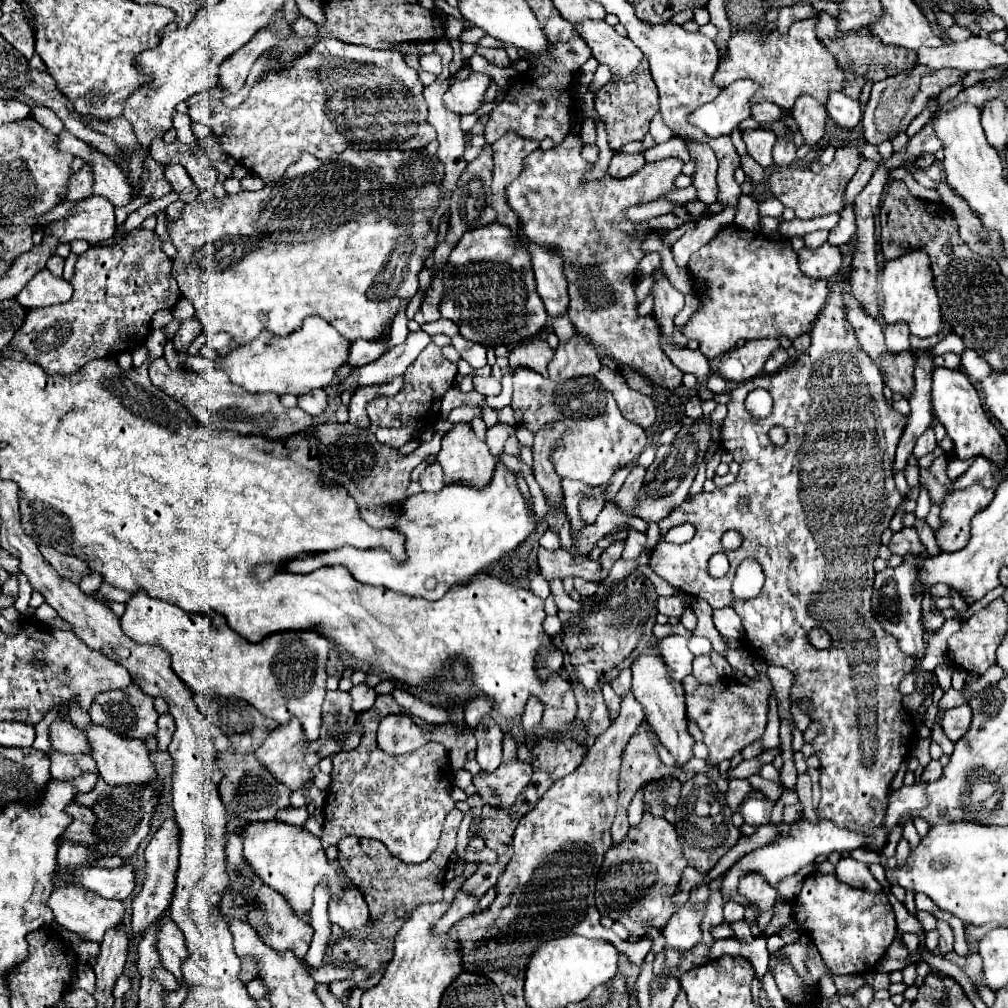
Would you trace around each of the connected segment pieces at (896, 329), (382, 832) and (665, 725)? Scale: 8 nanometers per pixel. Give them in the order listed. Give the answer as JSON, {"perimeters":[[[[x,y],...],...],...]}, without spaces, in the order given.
{"perimeters":[[[[906,322],[888,324],[884,328],[884,334],[886,334],[886,346],[890,352],[904,352],[910,348],[910,342],[908,342],[910,330],[908,330]]],[[[360,716],[364,736],[358,748],[336,754],[332,784],[324,804],[322,848],[338,844],[344,836],[366,836],[384,842],[392,856],[418,864],[436,850],[446,814],[454,808],[450,798],[450,770],[446,770],[448,754],[438,742],[428,742],[412,754],[384,754],[376,742],[376,716]]],[[[656,638],[650,640],[650,644],[642,650],[640,658],[632,664],[632,694],[642,704],[646,722],[658,734],[658,740],[662,742],[662,746],[674,756],[676,766],[682,768],[690,758],[694,758],[694,754],[692,754],[694,738],[688,732],[684,688],[680,682],[670,680],[670,676],[666,674],[666,666],[664,666],[662,658],[658,658],[656,642],[658,642]]]]}

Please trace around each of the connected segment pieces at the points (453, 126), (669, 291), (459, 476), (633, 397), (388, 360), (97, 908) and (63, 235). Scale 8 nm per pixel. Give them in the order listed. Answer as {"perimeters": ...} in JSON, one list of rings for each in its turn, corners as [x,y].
{"perimeters":[[[[434,82],[426,86],[424,98],[428,104],[428,122],[436,128],[438,136],[438,160],[444,164],[444,180],[440,184],[440,198],[444,198],[448,192],[454,190],[456,180],[460,178],[462,170],[466,168],[466,162],[462,158],[466,138],[460,130],[460,118],[458,114],[446,110],[442,106],[442,96],[448,90],[448,82]]],[[[662,266],[652,270],[654,286],[652,286],[652,296],[654,296],[654,314],[662,326],[664,336],[672,340],[672,330],[674,330],[674,316],[684,308],[684,294],[678,292],[666,278],[666,272]]],[[[460,422],[456,424],[444,438],[442,438],[442,450],[438,454],[438,464],[444,468],[444,482],[446,484],[464,484],[472,488],[486,488],[494,476],[496,470],[496,460],[488,452],[488,446],[476,438],[474,430]]],[[[602,366],[602,370],[596,374],[596,378],[602,382],[602,386],[608,392],[612,392],[624,418],[628,418],[630,422],[634,422],[642,428],[648,428],[650,424],[654,424],[654,420],[656,420],[654,400],[638,394],[636,390],[630,390],[630,386],[626,386],[626,382],[618,370],[612,372],[606,366]]],[[[422,330],[418,332],[410,332],[404,344],[398,344],[394,348],[390,348],[386,354],[382,354],[382,358],[378,358],[376,362],[370,362],[366,366],[360,366],[356,370],[354,376],[350,376],[348,380],[344,380],[338,390],[358,390],[360,386],[370,386],[370,384],[382,384],[388,382],[396,376],[402,376],[406,372],[406,368],[416,360],[416,356],[430,344],[430,336]]],[[[72,866],[58,868],[56,872],[58,872],[56,876],[62,880],[62,886],[54,886],[54,890],[48,898],[48,906],[54,914],[54,920],[70,932],[82,934],[92,942],[102,942],[102,934],[106,930],[110,930],[112,926],[118,926],[124,920],[124,904],[106,900],[106,898],[86,890],[84,886],[78,886],[78,882],[74,882],[74,876],[72,876],[72,872],[74,872]]],[[[90,196],[78,202],[64,218],[42,228],[42,236],[54,236],[62,244],[88,240],[92,246],[114,234],[114,206],[102,196]]]]}

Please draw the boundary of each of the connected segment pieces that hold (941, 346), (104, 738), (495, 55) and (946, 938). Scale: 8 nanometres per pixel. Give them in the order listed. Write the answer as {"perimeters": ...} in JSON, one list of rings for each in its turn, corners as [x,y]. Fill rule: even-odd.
{"perimeters":[[[[955,332],[949,333],[944,340],[939,341],[939,343],[933,348],[929,349],[930,353],[934,358],[948,352],[954,352],[958,355],[962,354],[962,350],[966,347],[962,338],[960,338]]],[[[94,722],[84,730],[84,734],[86,734],[88,746],[90,746],[90,756],[96,760],[96,768],[98,768],[100,776],[106,780],[106,784],[130,786],[130,784],[146,784],[146,782],[158,780],[156,768],[148,758],[148,748],[146,748],[144,740],[118,736],[112,730],[106,730],[104,726],[98,726]]],[[[476,44],[476,54],[484,56],[488,62],[492,62],[492,64],[496,64],[500,68],[506,68],[510,64],[510,58],[502,48],[484,48],[484,46]]],[[[938,922],[938,932],[940,932],[940,944],[938,944],[938,950],[940,952],[952,952],[954,950],[954,934],[952,934],[952,928],[946,924],[946,922]]]]}

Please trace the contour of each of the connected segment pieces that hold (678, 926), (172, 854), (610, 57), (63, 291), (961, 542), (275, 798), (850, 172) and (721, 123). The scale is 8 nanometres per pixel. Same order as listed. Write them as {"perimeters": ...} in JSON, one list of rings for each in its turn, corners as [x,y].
{"perimeters":[[[[688,904],[678,906],[678,912],[670,918],[666,930],[664,930],[664,940],[666,940],[666,960],[668,964],[678,964],[682,962],[682,954],[688,952],[688,948],[696,946],[702,938],[700,930],[700,920],[704,916],[706,908],[694,910]]],[[[166,818],[158,832],[152,836],[150,844],[146,846],[146,880],[142,892],[132,902],[132,928],[134,932],[144,932],[150,924],[154,924],[162,912],[170,906],[170,898],[174,894],[176,886],[176,870],[178,870],[178,842],[180,842],[180,828],[176,824],[176,818]]],[[[582,20],[574,24],[574,30],[592,48],[592,56],[600,64],[610,66],[612,74],[628,76],[644,58],[642,50],[638,50],[630,38],[620,36],[604,20]]],[[[42,268],[32,280],[18,292],[16,300],[26,308],[44,308],[70,300],[72,286],[64,278],[54,276],[48,268]]],[[[978,484],[960,492],[954,490],[946,496],[940,510],[942,528],[936,532],[940,552],[956,552],[966,546],[970,538],[970,520],[976,512],[984,510],[992,498],[994,490],[986,490]]],[[[236,750],[216,754],[216,768],[224,774],[218,784],[220,798],[226,806],[230,818],[258,822],[258,820],[274,820],[280,810],[290,808],[290,788],[280,784],[266,766],[254,758],[254,754],[240,754]]],[[[840,146],[836,148],[836,156],[834,162],[826,168],[822,168],[818,174],[810,172],[808,168],[796,168],[796,166],[784,166],[784,168],[776,168],[770,176],[768,176],[768,186],[770,192],[788,208],[794,208],[796,218],[808,220],[808,218],[816,218],[816,216],[826,216],[832,212],[842,212],[842,204],[844,204],[844,192],[846,186],[850,182],[850,178],[856,174],[858,164],[860,164],[860,150],[856,146]]],[[[750,80],[732,82],[714,98],[714,102],[708,102],[688,114],[688,124],[700,128],[710,138],[730,134],[744,118],[750,116],[752,94],[756,90],[758,84]]]]}

